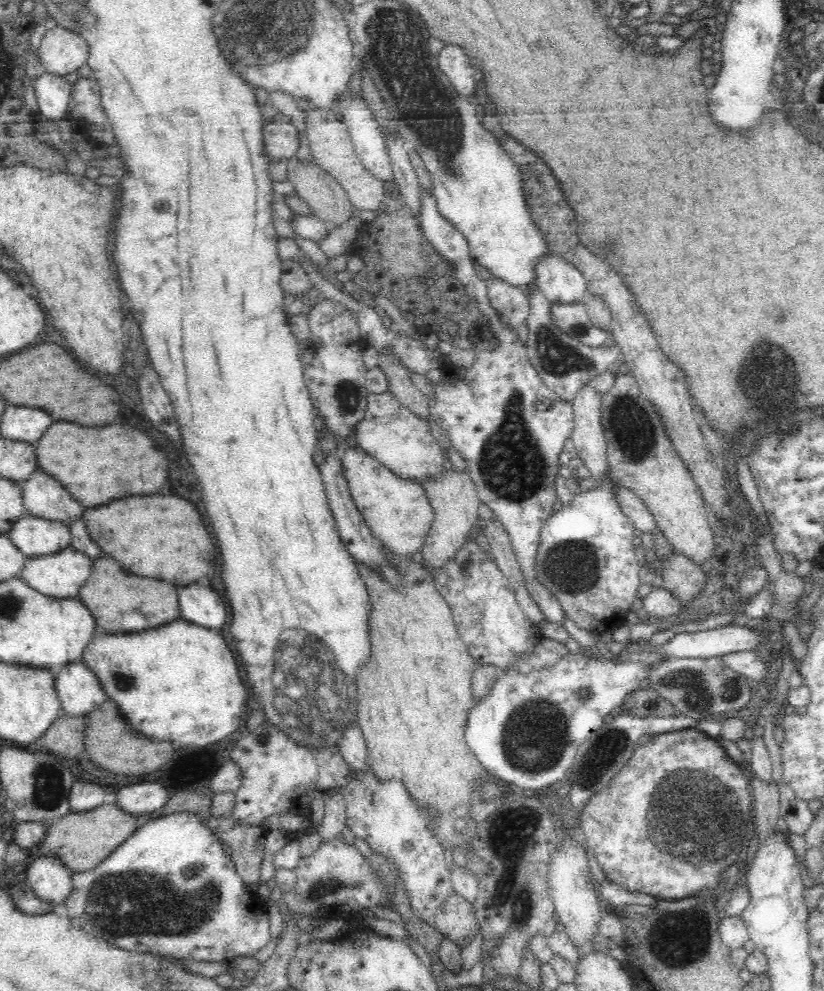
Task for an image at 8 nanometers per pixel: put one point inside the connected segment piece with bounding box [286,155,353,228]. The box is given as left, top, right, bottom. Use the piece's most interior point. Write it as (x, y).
(329, 202)

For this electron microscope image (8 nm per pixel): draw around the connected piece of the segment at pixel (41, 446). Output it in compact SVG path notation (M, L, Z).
M54 422L46 430L46 434L37 440L35 447L38 468L60 480L66 486L66 490L86 508L106 504L114 498L136 496L136 494L154 494L164 486L168 478L166 452L158 448L156 440L148 432L142 432L128 422L96 426L96 428L86 428L74 422Z

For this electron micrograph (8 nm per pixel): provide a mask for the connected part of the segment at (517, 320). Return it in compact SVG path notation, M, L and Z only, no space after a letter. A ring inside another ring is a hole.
M494 276L486 280L486 284L490 305L496 309L503 323L514 330L520 324L526 325L530 318L529 297L526 293Z

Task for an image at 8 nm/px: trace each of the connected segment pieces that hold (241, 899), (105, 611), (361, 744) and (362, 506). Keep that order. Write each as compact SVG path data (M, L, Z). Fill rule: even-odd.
M175 812L162 816L162 818L151 818L143 826L138 827L118 848L115 848L102 862L98 863L92 870L75 872L72 874L72 888L64 902L63 911L74 920L80 929L89 935L94 935L109 942L112 946L122 947L130 951L152 951L160 953L165 957L180 958L190 961L203 960L204 962L228 962L240 956L254 958L254 954L263 946L266 946L272 938L270 928L268 928L268 918L262 916L260 912L250 912L254 906L254 894L249 894L245 882L236 871L235 862L231 858L224 842L217 837L210 827L194 812Z
M103 554L93 560L90 578L86 580L78 596L82 599L82 603L90 609L90 614L94 615L96 626L106 630L106 633L133 633L180 618L178 594L176 594L174 584L156 580L156 578L124 576L120 570L120 564L114 562L108 554L106 556Z
M358 721L348 724L342 732L342 740L339 743L339 751L342 753L346 764L351 766L354 773L363 773L367 764L367 748Z
M360 446L345 447L341 461L350 495L371 534L382 547L392 550L397 556L417 556L435 520L422 482L400 478Z

